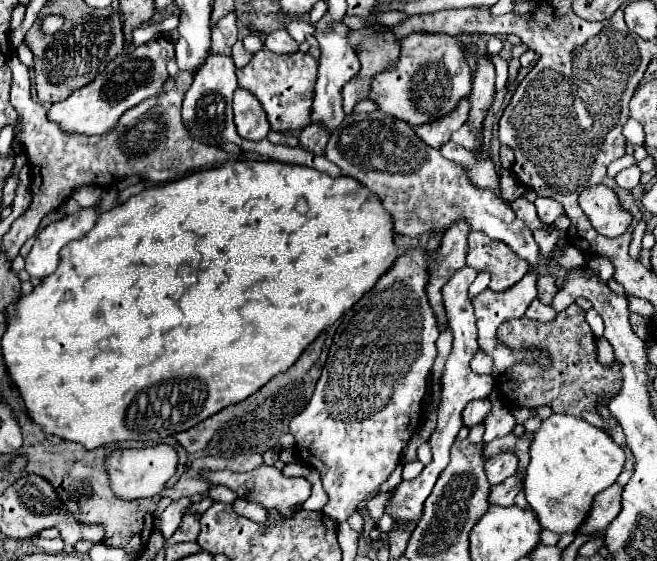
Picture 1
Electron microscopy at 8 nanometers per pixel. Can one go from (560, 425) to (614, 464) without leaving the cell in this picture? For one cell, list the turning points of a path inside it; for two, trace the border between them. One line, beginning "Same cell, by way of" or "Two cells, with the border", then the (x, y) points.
Same cell, by way of (569, 425), (586, 442), (601, 460)

